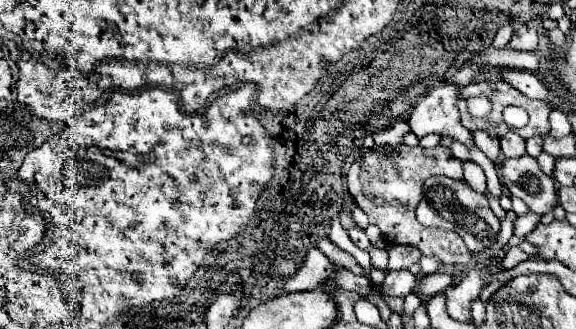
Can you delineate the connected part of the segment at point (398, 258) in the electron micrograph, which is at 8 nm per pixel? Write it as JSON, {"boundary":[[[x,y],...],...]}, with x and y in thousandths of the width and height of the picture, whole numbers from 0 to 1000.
{"boundary":[[[681,745],[681,751],[674,751],[674,775],[677,775],[677,787],[674,787],[670,830],[708,818],[712,805],[726,799],[726,787],[733,781],[733,769],[712,745]]]}

